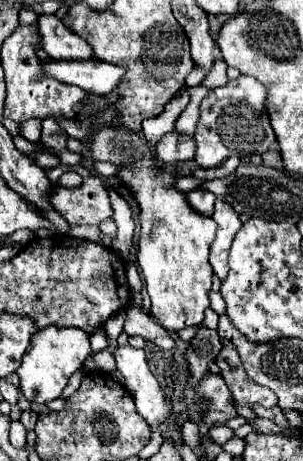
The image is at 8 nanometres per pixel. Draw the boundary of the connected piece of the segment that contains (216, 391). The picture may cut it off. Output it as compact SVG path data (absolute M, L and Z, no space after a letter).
M207 373L207 377L197 387L199 395L209 401L209 413L203 417L205 423L225 423L227 419L235 417L235 409L231 405L231 393L221 375Z

